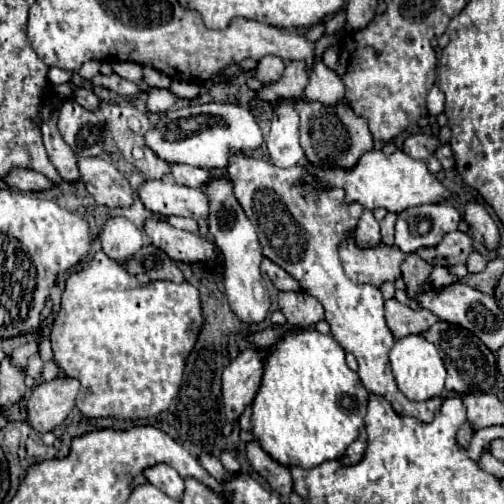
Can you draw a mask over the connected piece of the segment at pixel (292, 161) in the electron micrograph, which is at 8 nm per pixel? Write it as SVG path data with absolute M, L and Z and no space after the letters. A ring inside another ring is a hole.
M286 99L284 105L274 109L272 129L266 139L270 161L278 167L294 167L304 159L298 135L298 113L292 107L294 99Z

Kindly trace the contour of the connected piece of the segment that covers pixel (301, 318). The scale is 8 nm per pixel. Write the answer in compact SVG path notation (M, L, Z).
M280 291L278 293L278 307L284 313L290 327L314 327L318 321L324 319L324 307L316 297L306 291Z

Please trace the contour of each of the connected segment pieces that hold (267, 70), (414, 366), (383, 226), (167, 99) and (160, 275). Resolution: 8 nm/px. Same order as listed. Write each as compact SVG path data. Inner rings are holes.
M266 55L264 59L260 59L258 67L256 67L256 77L262 81L262 85L272 85L276 83L282 73L284 73L284 61L276 55Z
M406 335L404 339L398 339L390 349L390 367L398 389L410 401L428 401L432 397L442 395L444 391L444 377L446 377L444 363L436 347L428 343L422 335Z
M388 213L382 221L380 221L380 237L386 245L394 243L394 223L396 223L396 213Z
M152 87L148 89L148 111L152 113L162 113L162 111L168 111L170 107L174 107L178 101L178 97L170 91L170 89L158 89L158 87Z
M154 245L142 247L134 255L134 259L126 265L126 269L132 275L146 273L152 281L172 281L172 283L182 283L184 281L178 265L164 251L160 251Z

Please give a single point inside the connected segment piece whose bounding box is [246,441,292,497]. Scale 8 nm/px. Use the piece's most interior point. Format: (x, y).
(277, 476)

